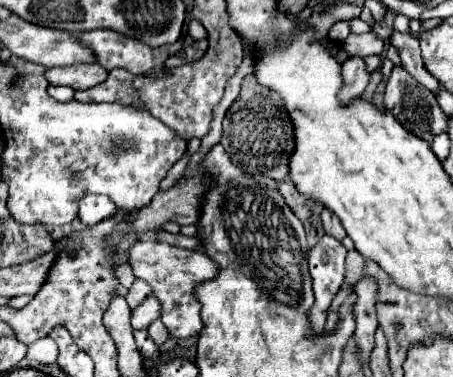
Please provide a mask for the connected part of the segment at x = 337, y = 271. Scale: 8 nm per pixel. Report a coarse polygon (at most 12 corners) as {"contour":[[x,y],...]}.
{"contour":[[322,236],[310,250],[316,302],[310,322],[324,330],[326,312],[344,282],[346,248]]}

